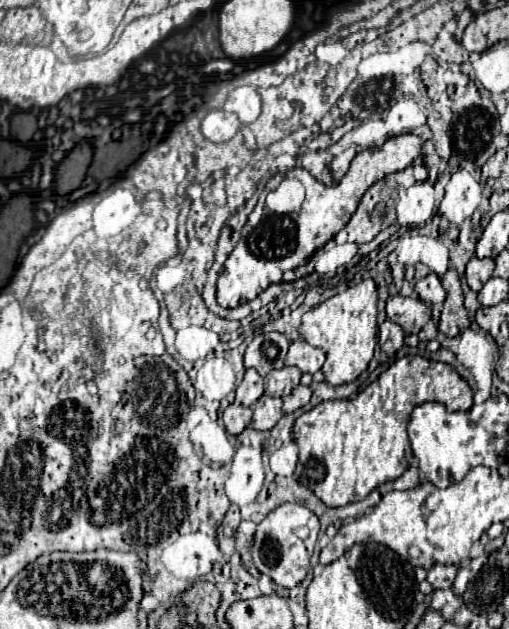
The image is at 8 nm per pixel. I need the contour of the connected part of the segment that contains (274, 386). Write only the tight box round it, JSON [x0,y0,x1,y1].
[266,366,302,396]

